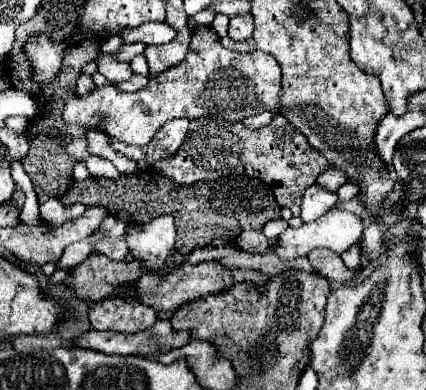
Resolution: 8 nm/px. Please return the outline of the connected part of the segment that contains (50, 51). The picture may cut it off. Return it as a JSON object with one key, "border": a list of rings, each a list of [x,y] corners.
{"border":[[[33,37],[25,43],[25,53],[31,61],[37,83],[51,81],[57,75],[57,69],[61,69],[63,47],[59,43],[51,43],[47,37]]]}

